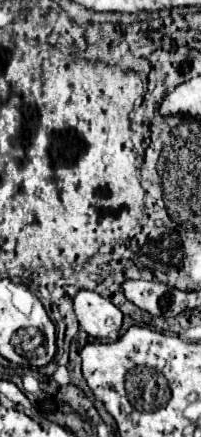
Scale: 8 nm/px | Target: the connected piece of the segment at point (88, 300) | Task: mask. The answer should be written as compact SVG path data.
M79 290L73 298L73 308L81 328L95 338L115 338L121 328L121 310L91 290Z

